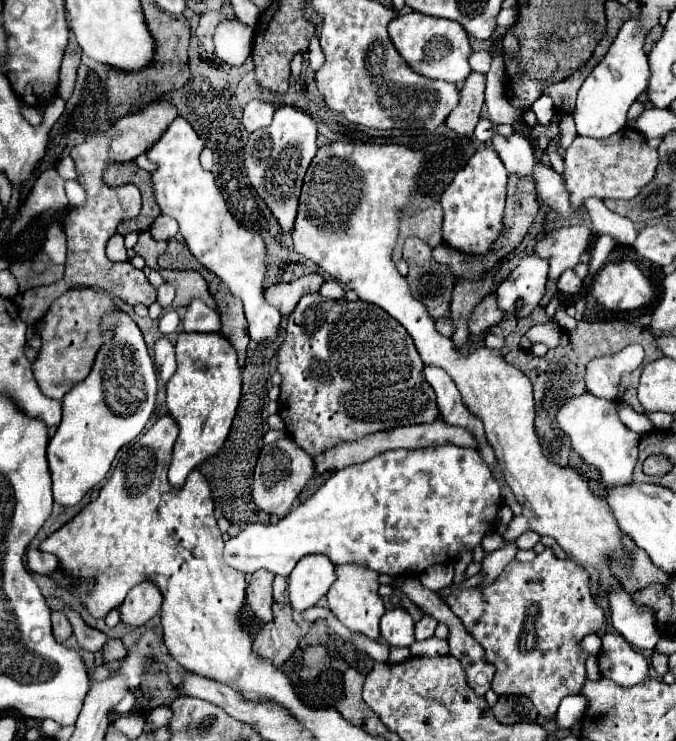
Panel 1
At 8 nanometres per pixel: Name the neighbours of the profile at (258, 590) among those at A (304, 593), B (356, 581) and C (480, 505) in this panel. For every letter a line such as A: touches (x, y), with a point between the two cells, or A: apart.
A: apart
B: apart
C: touches (265, 570)

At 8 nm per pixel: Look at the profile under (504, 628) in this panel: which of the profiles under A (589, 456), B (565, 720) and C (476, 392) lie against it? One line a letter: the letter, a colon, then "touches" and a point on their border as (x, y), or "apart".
A: apart
B: touches (562, 700)
C: touches (577, 563)

